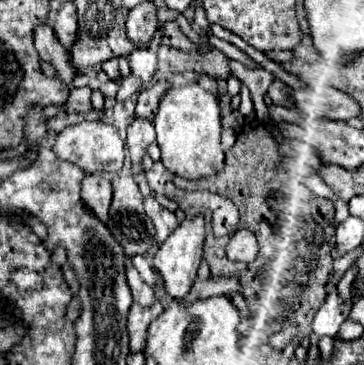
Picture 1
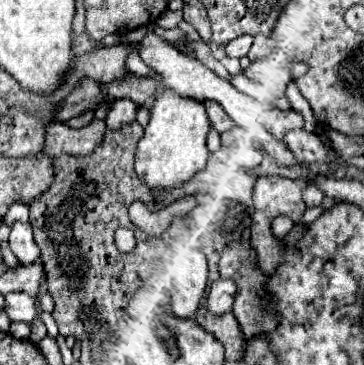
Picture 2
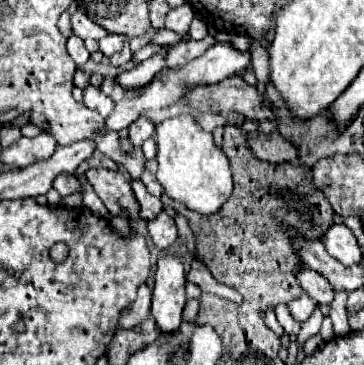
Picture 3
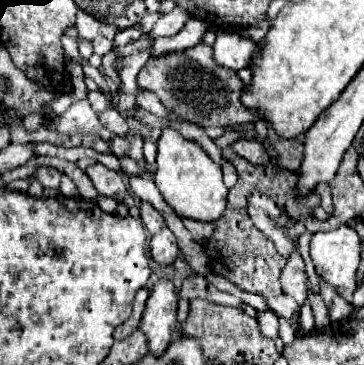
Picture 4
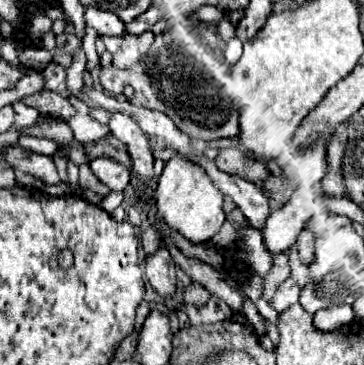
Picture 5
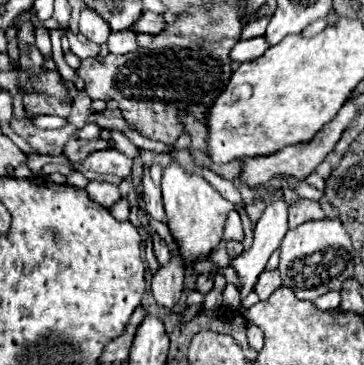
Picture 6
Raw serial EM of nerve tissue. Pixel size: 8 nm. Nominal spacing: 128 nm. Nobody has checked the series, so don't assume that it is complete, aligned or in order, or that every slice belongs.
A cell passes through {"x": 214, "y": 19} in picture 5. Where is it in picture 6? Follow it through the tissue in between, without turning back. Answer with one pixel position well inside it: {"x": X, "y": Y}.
{"x": 252, "y": 30}

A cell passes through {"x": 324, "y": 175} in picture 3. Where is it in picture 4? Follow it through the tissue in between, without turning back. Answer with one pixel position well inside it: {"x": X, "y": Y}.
{"x": 352, "y": 199}

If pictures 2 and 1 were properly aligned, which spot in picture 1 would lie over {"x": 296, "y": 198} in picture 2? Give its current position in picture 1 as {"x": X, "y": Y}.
{"x": 63, "y": 201}

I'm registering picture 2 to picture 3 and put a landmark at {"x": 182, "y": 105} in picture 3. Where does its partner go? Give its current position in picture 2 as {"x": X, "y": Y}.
{"x": 183, "y": 101}

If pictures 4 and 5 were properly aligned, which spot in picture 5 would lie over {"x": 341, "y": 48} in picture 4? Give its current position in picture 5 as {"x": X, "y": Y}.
{"x": 329, "y": 40}

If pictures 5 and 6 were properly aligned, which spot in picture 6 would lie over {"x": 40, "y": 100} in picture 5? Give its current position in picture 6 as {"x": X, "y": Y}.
{"x": 34, "y": 108}

